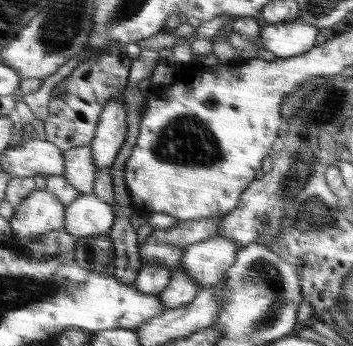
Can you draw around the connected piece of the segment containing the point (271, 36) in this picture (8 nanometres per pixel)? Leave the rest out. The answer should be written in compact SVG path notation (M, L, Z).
M299 19L265 25L260 30L263 49L281 58L303 54L311 50L318 36L319 30L315 26Z

